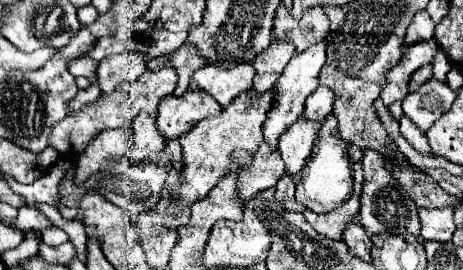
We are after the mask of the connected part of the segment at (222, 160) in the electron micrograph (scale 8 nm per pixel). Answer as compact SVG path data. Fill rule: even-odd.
M245 91L245 95L239 95L233 99L233 103L223 109L217 117L207 117L201 123L197 123L189 133L181 135L183 145L183 171L181 171L181 203L195 203L199 199L205 199L205 195L229 173L237 171L237 163L233 159L235 149L245 149L247 153L255 153L257 147L263 143L263 131L261 125L265 121L265 113L269 111L269 103L273 99L273 91L263 93L261 97L251 97L251 91Z

